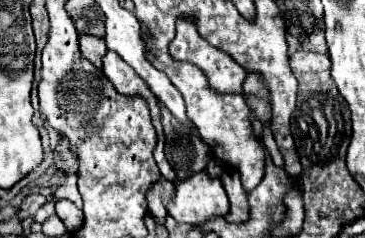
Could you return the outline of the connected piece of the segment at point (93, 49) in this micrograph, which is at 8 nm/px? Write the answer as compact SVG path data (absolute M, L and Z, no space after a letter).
M81 35L79 37L79 43L81 43L81 53L87 61L91 61L97 71L101 71L101 59L103 55L107 53L107 47L105 47L105 41L99 39L99 37L93 37L93 35Z

